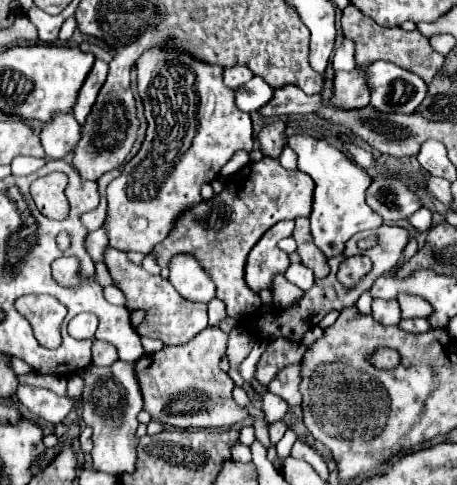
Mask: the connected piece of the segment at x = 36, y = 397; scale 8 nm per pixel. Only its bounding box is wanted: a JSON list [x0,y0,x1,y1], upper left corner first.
[16,386,74,424]

